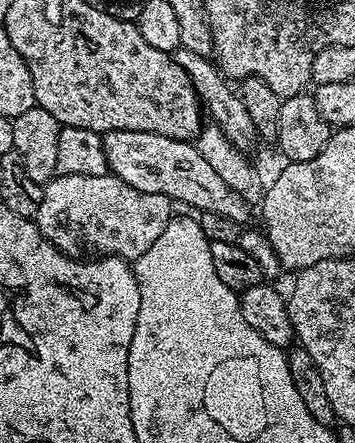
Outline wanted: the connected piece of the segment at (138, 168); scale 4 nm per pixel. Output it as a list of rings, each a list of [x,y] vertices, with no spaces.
[[[109,131],[102,134],[103,157],[107,160],[107,168],[114,176],[120,177],[129,187],[137,191],[149,191],[153,195],[165,195],[173,203],[184,201],[189,208],[199,213],[212,213],[213,215],[225,215],[225,219],[233,219],[239,226],[248,224],[251,217],[252,206],[217,171],[213,171],[213,163],[201,155],[201,151],[189,141],[169,139],[165,135],[146,133],[145,131]]]

